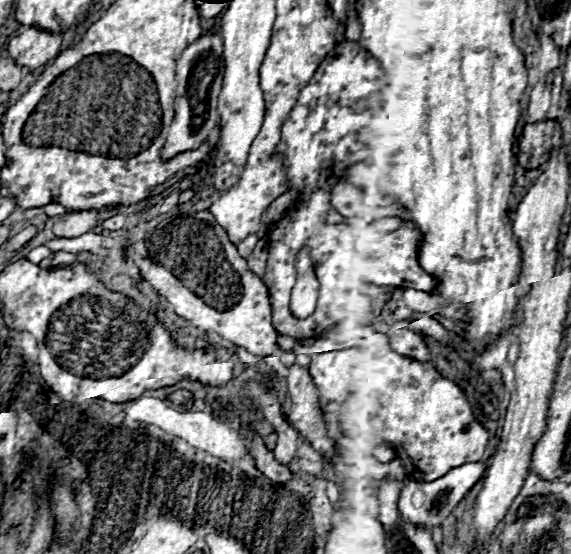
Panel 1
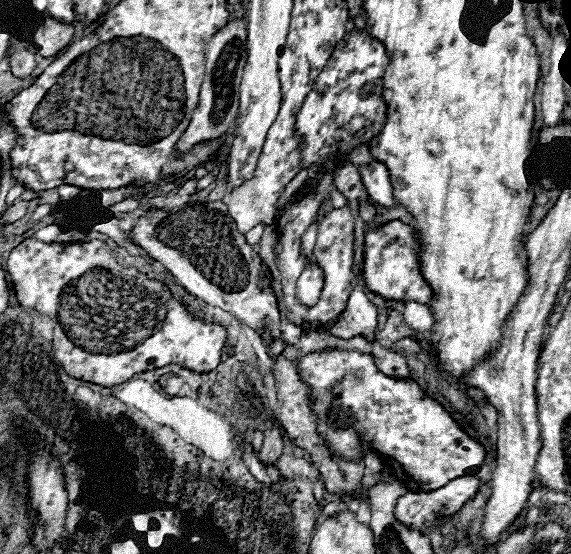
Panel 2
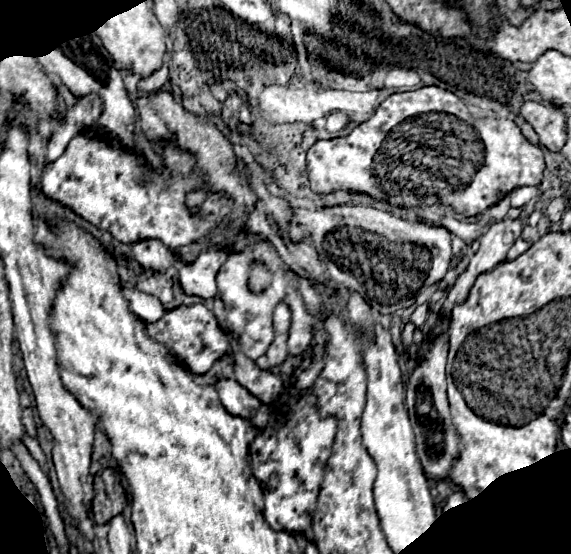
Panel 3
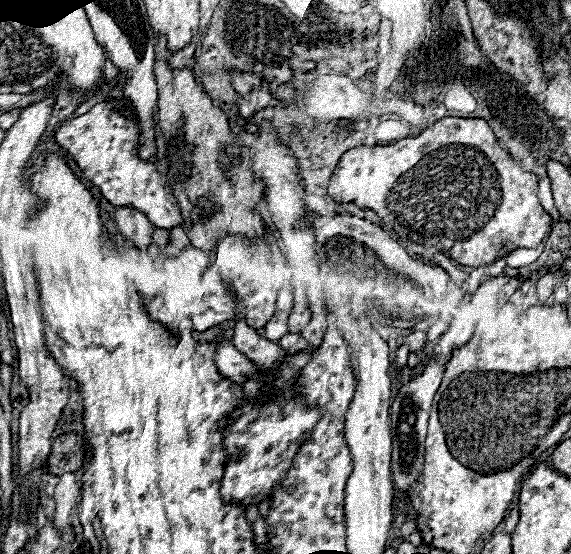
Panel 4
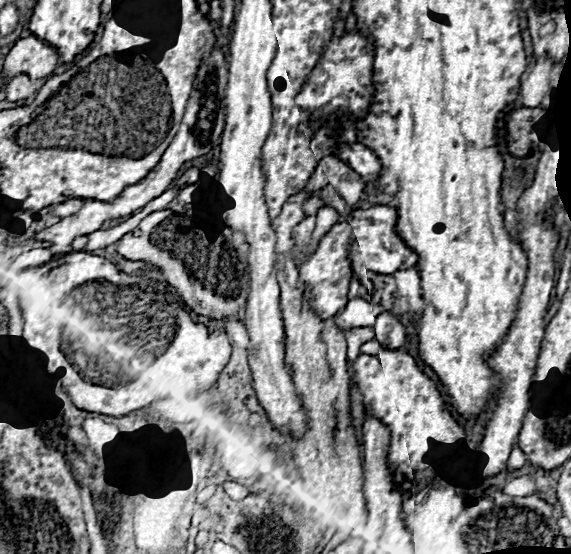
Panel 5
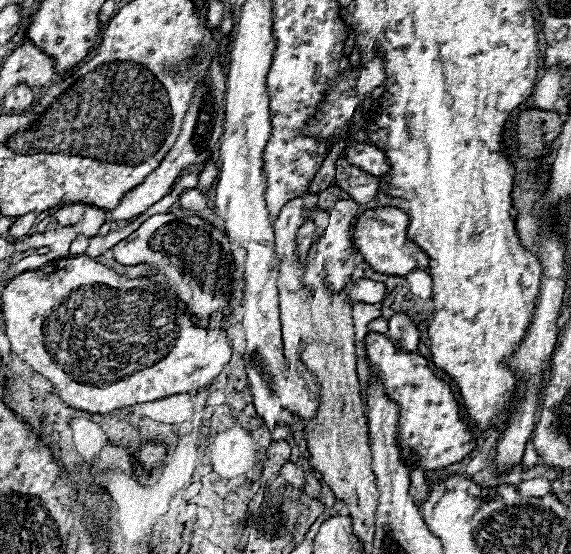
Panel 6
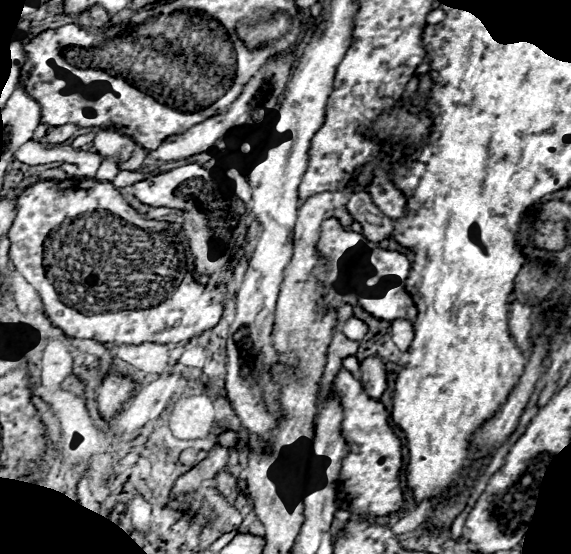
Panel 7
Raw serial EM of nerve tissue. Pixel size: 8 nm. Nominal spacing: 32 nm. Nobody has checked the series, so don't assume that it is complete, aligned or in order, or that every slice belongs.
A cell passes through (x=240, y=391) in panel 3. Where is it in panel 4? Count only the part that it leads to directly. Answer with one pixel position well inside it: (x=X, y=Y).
(x=231, y=362)

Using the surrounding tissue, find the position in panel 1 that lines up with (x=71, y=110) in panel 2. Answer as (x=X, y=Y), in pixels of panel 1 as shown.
(x=57, y=127)

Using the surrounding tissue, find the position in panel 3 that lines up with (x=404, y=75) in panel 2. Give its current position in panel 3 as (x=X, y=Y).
(x=245, y=506)

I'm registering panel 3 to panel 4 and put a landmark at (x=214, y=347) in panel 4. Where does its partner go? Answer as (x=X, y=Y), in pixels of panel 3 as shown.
(x=218, y=387)

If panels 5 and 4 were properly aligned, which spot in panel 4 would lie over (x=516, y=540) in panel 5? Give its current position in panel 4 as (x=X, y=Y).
(x=9, y=59)

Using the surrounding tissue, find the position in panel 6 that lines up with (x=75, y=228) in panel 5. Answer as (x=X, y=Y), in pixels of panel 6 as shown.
(x=74, y=234)

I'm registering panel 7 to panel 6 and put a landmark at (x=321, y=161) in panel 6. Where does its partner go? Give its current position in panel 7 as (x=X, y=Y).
(x=362, y=165)

